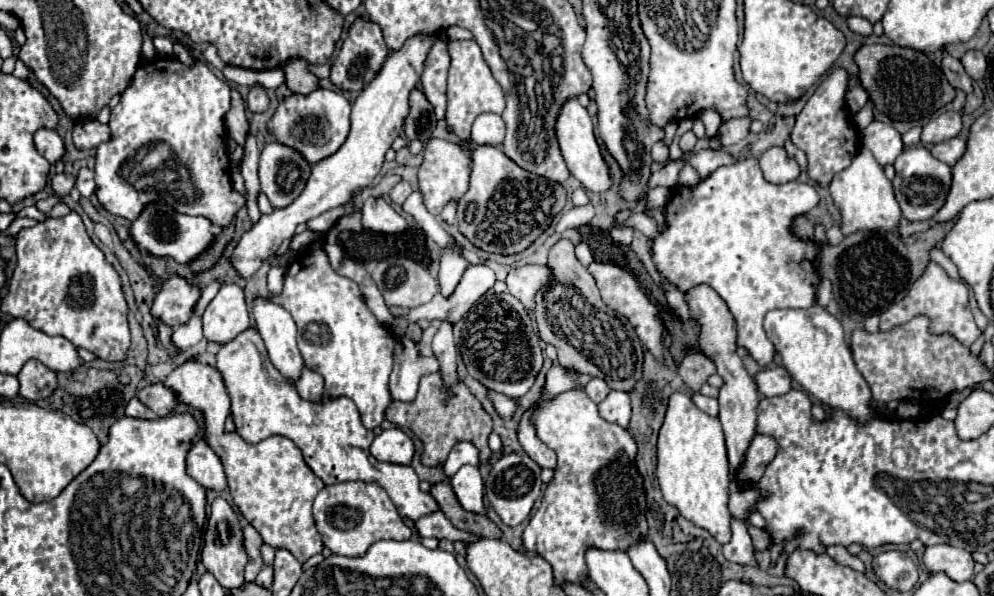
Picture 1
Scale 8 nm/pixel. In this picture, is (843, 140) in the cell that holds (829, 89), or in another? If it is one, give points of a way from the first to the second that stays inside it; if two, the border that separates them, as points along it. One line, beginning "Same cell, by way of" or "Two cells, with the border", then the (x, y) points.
Same cell, by way of (832, 115)

